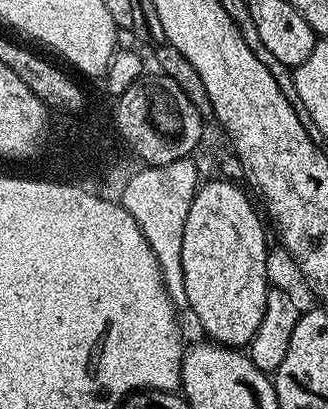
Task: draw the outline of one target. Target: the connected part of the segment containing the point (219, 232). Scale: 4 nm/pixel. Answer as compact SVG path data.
M231 179L212 180L201 183L196 190L196 196L190 202L190 214L186 214L186 230L182 234L182 274L186 278L186 298L190 312L196 315L198 323L204 327L204 332L209 341L225 344L228 348L237 350L243 349L254 338L259 324L262 322L262 314L266 314L266 294L270 287L268 281L268 244L264 241L264 224L260 221L260 216L256 213L256 208L252 205L252 200L236 184L231 184Z

